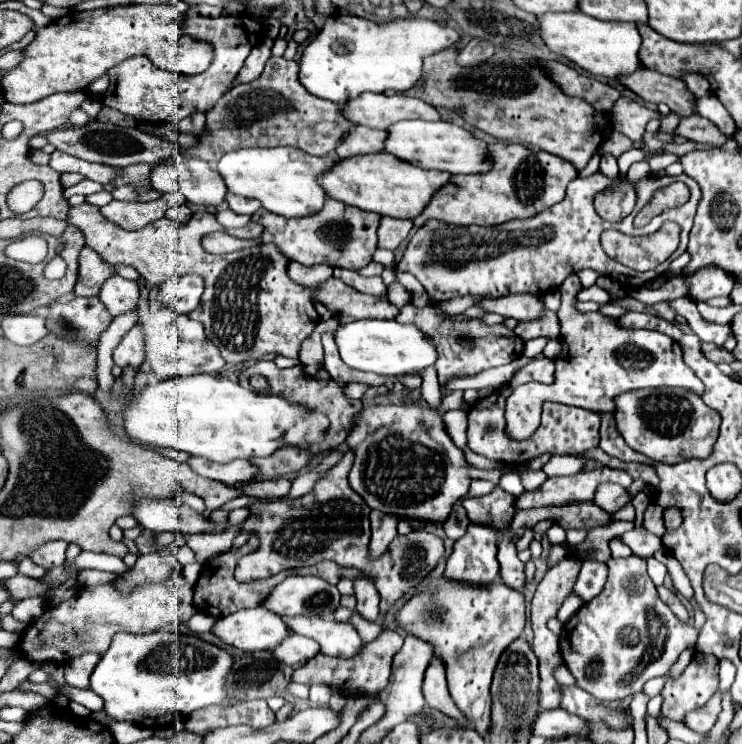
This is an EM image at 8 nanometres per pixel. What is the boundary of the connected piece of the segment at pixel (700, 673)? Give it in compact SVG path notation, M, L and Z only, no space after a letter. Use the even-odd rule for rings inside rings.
M695 653L691 665L678 679L668 678L662 691L663 703L661 717L683 721L685 715L693 709L703 707L719 687L719 661L713 655ZM667 703L673 703L667 705Z

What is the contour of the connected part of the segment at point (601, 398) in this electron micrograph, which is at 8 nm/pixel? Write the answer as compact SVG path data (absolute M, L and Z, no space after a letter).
M569 275L559 291L561 291L561 309L559 309L559 321L561 321L561 353L555 359L557 371L555 371L555 383L549 387L549 395L561 395L561 397L547 397L551 401L559 401L565 405L575 405L583 409L591 409L597 413L611 413L613 411L613 397L621 395L631 389L643 389L643 387L683 387L691 393L703 395L703 381L685 365L683 351L677 341L671 337L657 333L657 331L645 331L645 329L619 329L611 317L605 317L601 313L579 313L573 305L577 303L575 295L581 289L579 277Z

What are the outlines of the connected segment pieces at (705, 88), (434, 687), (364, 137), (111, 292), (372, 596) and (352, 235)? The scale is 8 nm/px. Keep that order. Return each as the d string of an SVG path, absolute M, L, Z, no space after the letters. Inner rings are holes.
M683 73L681 79L685 81L687 89L693 93L693 95L699 95L699 97L705 97L709 93L709 81L699 75L699 73Z
M431 659L427 671L425 671L425 679L423 679L423 697L427 701L427 705L431 709L437 709L453 719L457 719L461 723L461 727L467 727L465 717L461 715L461 711L455 707L449 691L447 691L447 677L445 677L445 667L441 659Z
M355 125L355 127L351 127L351 131L343 139L343 143L337 147L337 155L347 159L347 157L355 157L355 155L381 153L381 151L385 151L385 139L387 139L387 131Z
M119 275L109 277L99 293L99 299L113 317L119 317L127 311L133 311L139 301L139 287L135 281L127 281Z
M355 579L353 589L357 595L357 609L365 619L377 621L379 617L379 591L367 579Z
M327 199L325 207L311 215L311 217L299 217L299 219L287 219L281 215L275 215L267 209L259 209L253 215L253 221L261 223L265 227L265 233L259 239L237 239L229 233L217 231L203 237L203 247L211 253L231 253L243 247L249 247L253 243L275 243L287 259L293 259L301 265L315 265L325 263L331 267L343 267L343 269L359 269L365 267L371 261L371 255L377 249L377 229L379 229L379 215L369 213L351 205L345 205L337 199Z

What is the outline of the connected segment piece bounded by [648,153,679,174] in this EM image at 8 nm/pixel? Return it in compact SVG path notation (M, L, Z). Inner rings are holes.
M665 153L662 155L654 156L648 161L651 161L651 172L654 174L665 170L671 164L677 162L679 157L675 154Z

